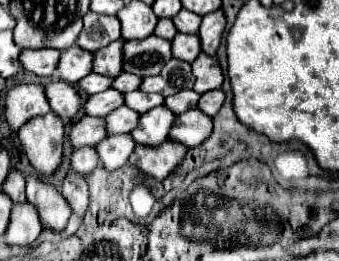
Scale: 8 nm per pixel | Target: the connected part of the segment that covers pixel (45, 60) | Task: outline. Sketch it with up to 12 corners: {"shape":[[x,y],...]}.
{"shape":[[23,50],[21,64],[37,76],[57,72],[61,52]]}

